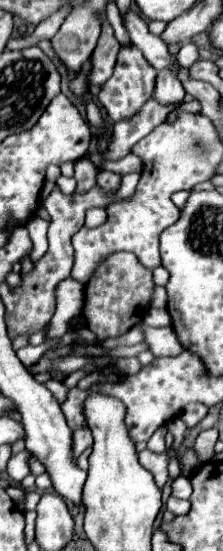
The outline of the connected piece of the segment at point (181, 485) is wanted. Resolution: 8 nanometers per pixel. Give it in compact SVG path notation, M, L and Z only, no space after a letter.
M179 476L172 483L172 495L176 498L188 500L192 494L192 486L189 478Z

